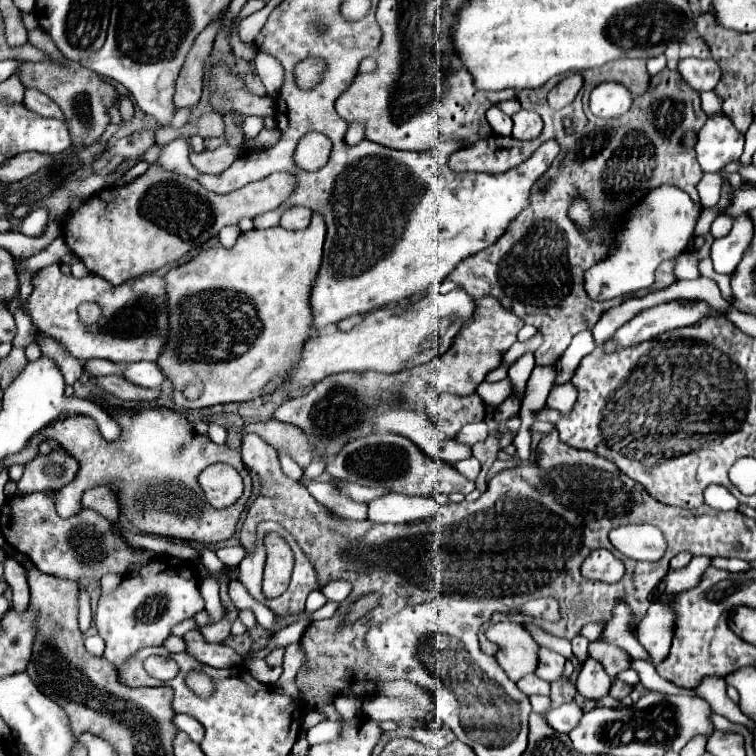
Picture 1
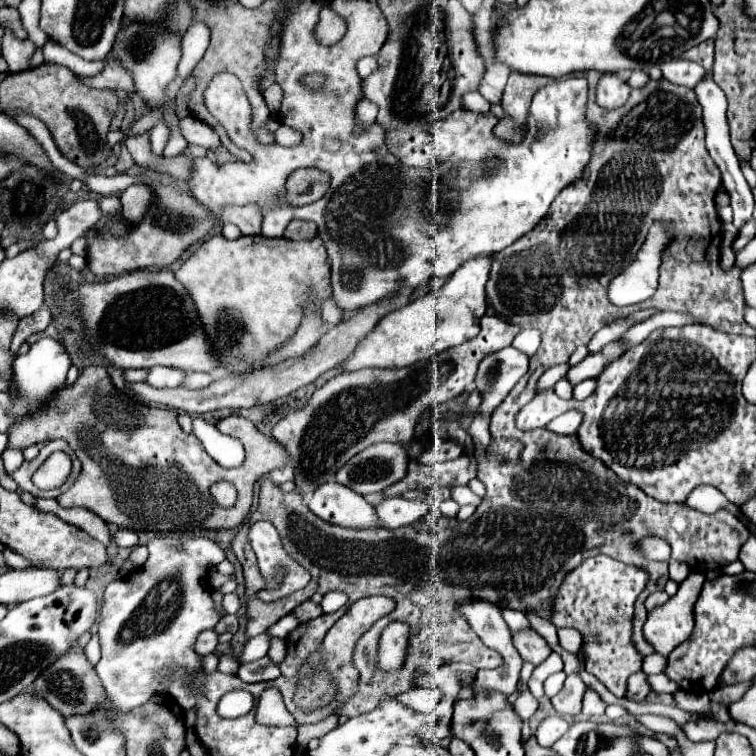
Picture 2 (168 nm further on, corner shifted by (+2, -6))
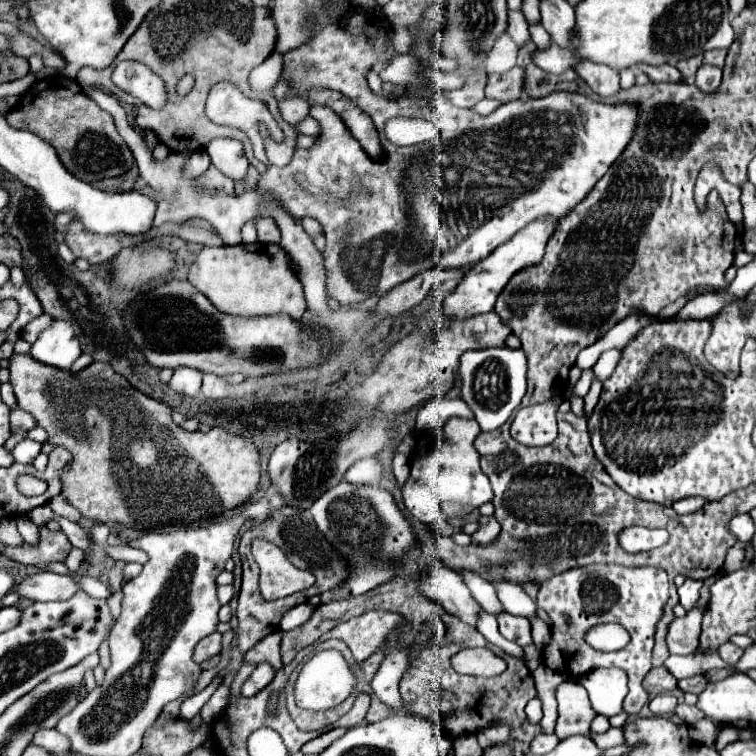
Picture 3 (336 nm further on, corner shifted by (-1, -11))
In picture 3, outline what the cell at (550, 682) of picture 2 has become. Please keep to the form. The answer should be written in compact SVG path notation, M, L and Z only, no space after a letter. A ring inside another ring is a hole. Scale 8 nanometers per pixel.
M543 663L532 672L532 676L534 677L538 697L544 705L544 717L540 721L542 733L552 733L554 727L556 727L556 719L558 719L555 690L560 683L568 679L568 676L566 673L558 673L548 669Z

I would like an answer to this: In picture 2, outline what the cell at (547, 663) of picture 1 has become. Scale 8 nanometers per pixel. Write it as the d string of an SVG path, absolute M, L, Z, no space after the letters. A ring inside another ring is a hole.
M515 632L513 644L519 650L521 658L533 666L539 666L551 654L551 648L537 632Z

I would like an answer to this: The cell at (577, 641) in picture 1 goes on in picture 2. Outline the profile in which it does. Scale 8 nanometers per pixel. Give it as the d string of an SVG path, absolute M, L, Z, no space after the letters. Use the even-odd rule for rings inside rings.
M569 674L563 688L561 688L561 692L551 698L553 708L561 716L567 716L567 718L577 716L581 712L583 692L585 692L585 682L581 680L581 676L579 674Z

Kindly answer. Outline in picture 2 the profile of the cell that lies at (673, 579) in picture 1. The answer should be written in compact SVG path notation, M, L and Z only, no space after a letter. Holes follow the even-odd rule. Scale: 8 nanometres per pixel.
M691 572L683 582L679 582L679 590L675 596L671 596L663 606L659 606L647 614L643 634L645 634L645 640L651 642L651 646L655 648L657 654L667 656L675 646L683 644L691 636L691 632L693 632L693 604L703 588L703 582L705 582L703 572Z

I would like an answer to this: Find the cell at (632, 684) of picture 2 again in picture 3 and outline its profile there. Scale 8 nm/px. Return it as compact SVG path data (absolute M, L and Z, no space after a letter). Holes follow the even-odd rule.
M654 667L644 679L644 689L650 693L650 697L656 697L660 693L670 693L672 689L676 689L676 683L678 681L666 667Z

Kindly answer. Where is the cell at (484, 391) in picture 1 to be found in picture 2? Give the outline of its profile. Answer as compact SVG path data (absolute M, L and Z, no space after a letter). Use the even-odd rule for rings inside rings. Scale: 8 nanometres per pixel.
M555 366L551 370L547 370L539 380L537 380L537 392L539 390L545 390L545 388L551 388L555 384L555 380L565 372L565 366Z

